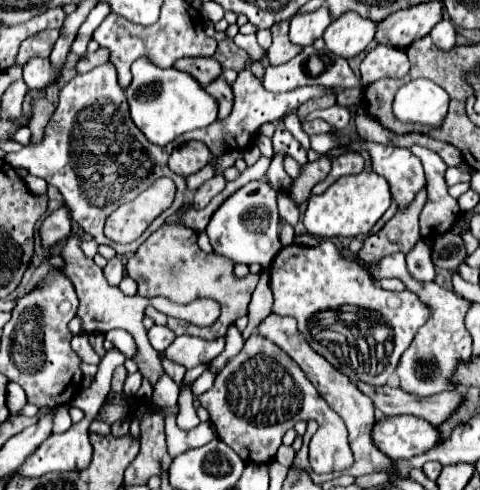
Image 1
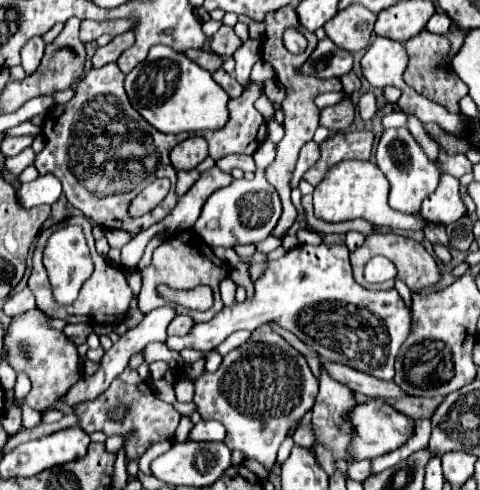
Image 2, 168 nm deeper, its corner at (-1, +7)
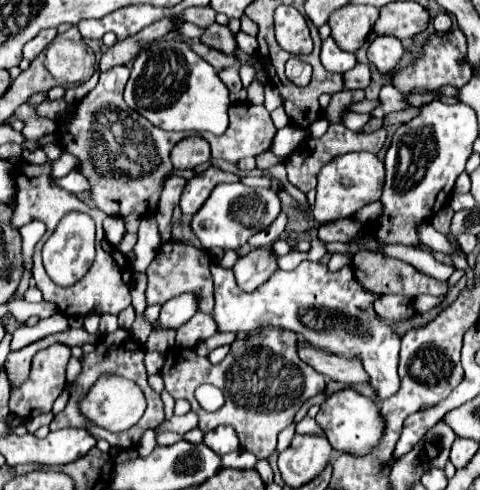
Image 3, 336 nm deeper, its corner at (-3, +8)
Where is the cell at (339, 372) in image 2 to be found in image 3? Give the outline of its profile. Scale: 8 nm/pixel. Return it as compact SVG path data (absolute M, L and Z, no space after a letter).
M311 346L301 348L299 358L303 362L307 362L309 366L313 366L319 374L323 374L335 382L343 382L343 384L365 382L365 384L369 384L367 372L355 360L347 360L347 358L335 356L331 352L321 352L319 348L311 348Z

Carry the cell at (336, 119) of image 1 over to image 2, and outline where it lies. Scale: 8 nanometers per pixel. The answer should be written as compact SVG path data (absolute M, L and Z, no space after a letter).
M321 93L321 95L315 99L315 105L317 105L319 109L325 109L325 107L335 105L337 101L341 101L343 95L345 95L345 93Z

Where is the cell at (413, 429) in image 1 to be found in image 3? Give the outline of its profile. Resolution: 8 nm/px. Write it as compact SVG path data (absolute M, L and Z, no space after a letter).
M351 388L333 392L321 404L321 410L319 410L315 420L325 430L329 444L335 450L351 454L351 456L369 454L379 444L379 440L383 438L383 432L385 432L385 418L381 416L379 406L369 396L363 396L363 394L359 394L359 392L351 390Z

